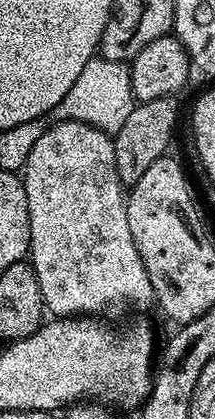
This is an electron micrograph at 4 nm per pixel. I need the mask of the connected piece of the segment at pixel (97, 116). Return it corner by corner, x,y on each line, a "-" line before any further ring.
97,55
86,63
77,82
54,110
54,115
57,120
85,122
106,134
115,135
126,123
135,104
133,88
130,87
129,66
125,62
106,60

